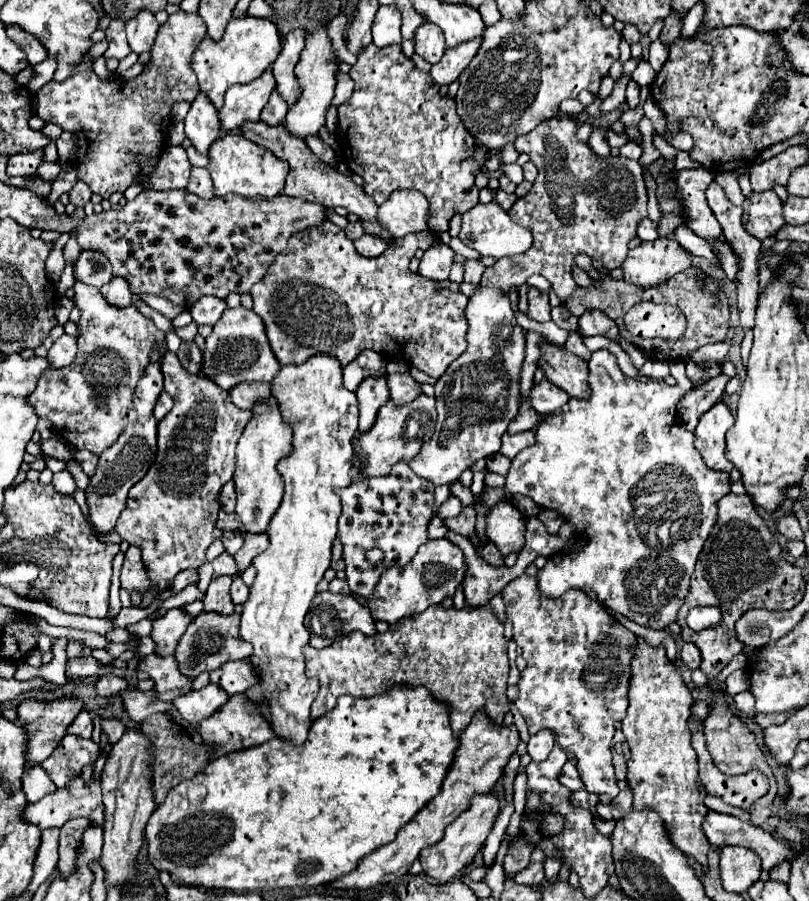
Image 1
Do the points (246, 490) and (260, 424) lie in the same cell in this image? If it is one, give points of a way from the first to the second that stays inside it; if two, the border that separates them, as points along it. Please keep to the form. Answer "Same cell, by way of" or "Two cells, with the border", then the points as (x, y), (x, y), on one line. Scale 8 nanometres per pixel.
Same cell, by way of (273, 447)

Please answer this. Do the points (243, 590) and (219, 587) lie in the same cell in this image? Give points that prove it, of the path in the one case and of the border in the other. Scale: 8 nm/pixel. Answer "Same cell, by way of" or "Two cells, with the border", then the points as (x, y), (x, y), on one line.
Two cells, with the border (232, 578), (230, 594), (233, 603), (236, 605)

